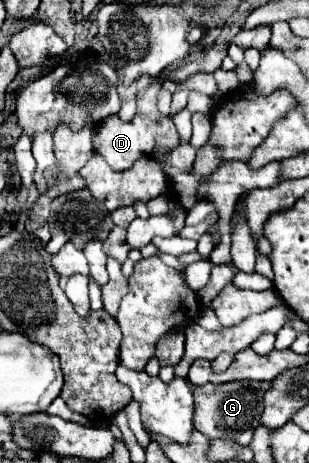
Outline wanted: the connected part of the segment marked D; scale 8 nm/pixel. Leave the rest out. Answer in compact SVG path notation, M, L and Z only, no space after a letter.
M153 83L144 88L137 96L136 117L130 123L124 123L118 119L118 115L110 115L108 119L104 119L96 131L94 131L94 151L98 155L102 155L106 159L106 163L114 169L114 171L126 171L134 165L136 159L150 155L156 147L162 149L174 149L180 143L176 125L172 123L170 117L160 115L157 108L157 95L161 89L161 83Z

